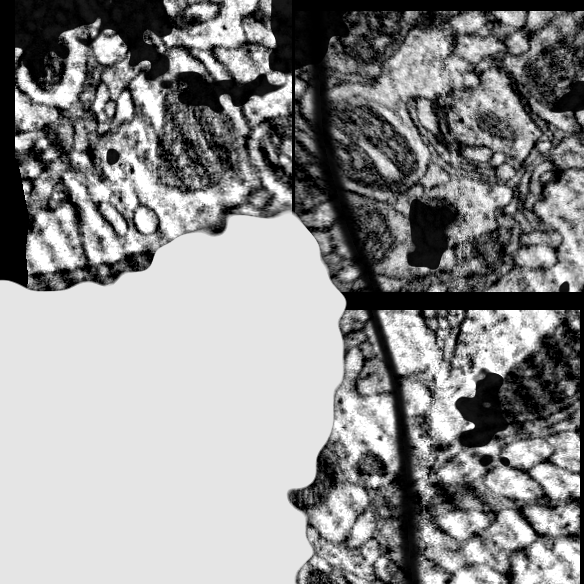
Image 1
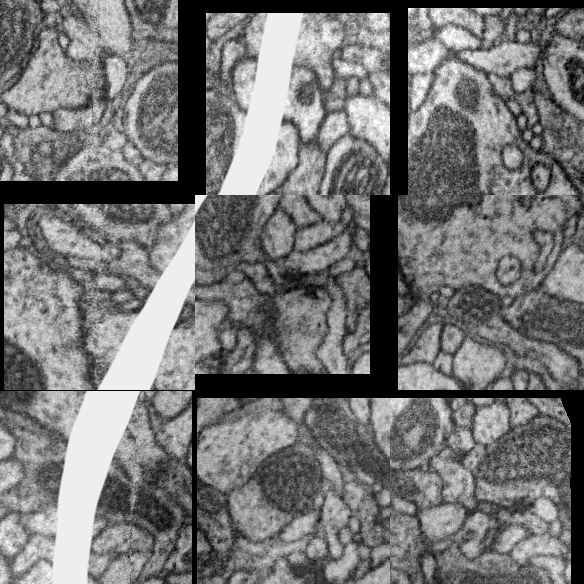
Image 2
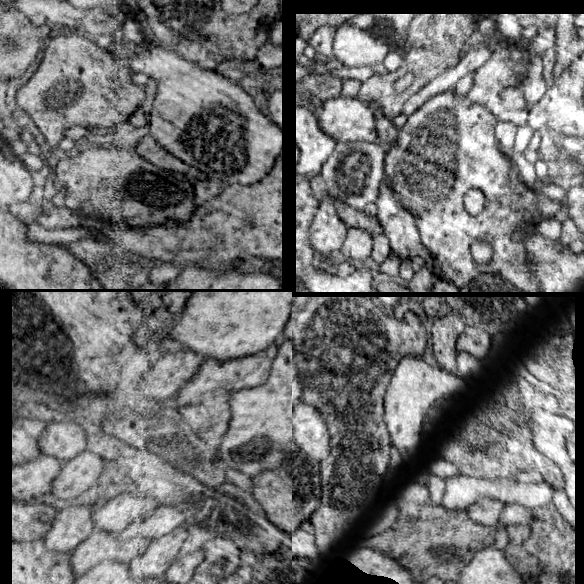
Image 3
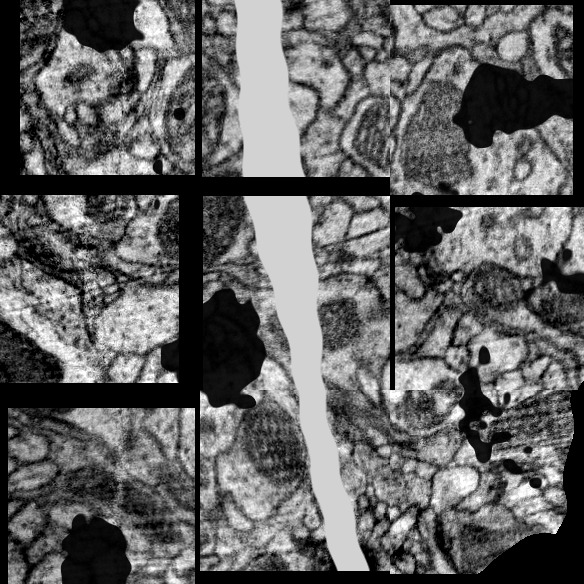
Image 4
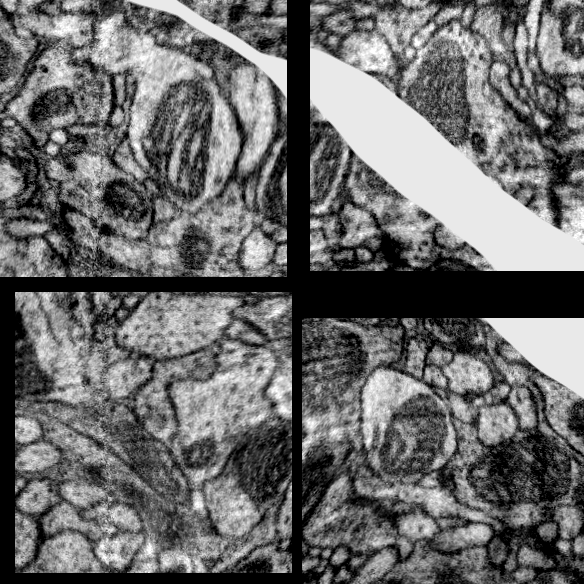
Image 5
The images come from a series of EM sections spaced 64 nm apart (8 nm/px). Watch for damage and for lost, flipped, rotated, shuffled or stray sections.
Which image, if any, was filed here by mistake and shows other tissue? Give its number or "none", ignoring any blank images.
none

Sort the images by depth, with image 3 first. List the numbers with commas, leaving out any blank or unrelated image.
3, 5, 1, 4, 2

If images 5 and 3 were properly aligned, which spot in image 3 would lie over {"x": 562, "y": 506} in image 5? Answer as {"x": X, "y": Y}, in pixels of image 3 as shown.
{"x": 537, "y": 454}

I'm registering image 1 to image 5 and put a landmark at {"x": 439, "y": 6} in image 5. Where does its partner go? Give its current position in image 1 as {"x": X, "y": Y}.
{"x": 199, "y": 43}

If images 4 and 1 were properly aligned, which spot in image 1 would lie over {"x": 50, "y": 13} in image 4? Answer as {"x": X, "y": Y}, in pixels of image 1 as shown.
{"x": 524, "y": 77}

